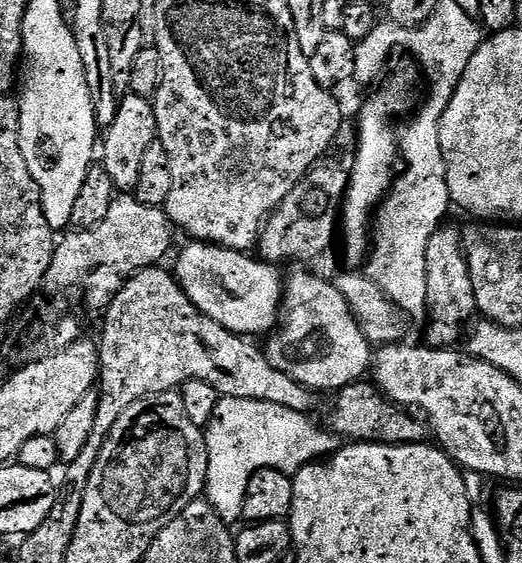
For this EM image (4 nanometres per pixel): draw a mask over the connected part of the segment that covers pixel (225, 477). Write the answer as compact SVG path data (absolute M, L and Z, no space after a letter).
M221 397L215 415L204 426L209 466L204 496L226 523L241 521L247 483L261 469L277 469L290 475L337 452L339 438L324 424L316 425L312 416L291 411L275 403L255 399Z

